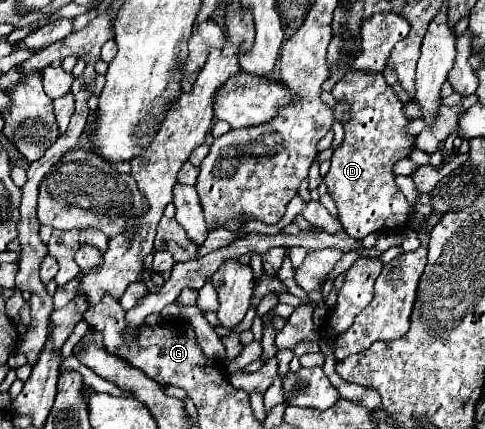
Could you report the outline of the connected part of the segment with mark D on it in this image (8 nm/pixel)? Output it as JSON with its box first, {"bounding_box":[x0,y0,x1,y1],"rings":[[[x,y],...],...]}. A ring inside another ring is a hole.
{"bounding_box":[323,70,413,239],"rings":[[[353,70],[347,72],[331,90],[337,102],[351,106],[349,120],[343,124],[343,144],[333,152],[331,170],[323,178],[333,196],[339,220],[352,238],[363,239],[386,229],[398,230],[407,224],[409,202],[395,184],[393,164],[413,150],[413,136],[405,132],[407,116],[393,88],[385,82],[383,72]]]}

